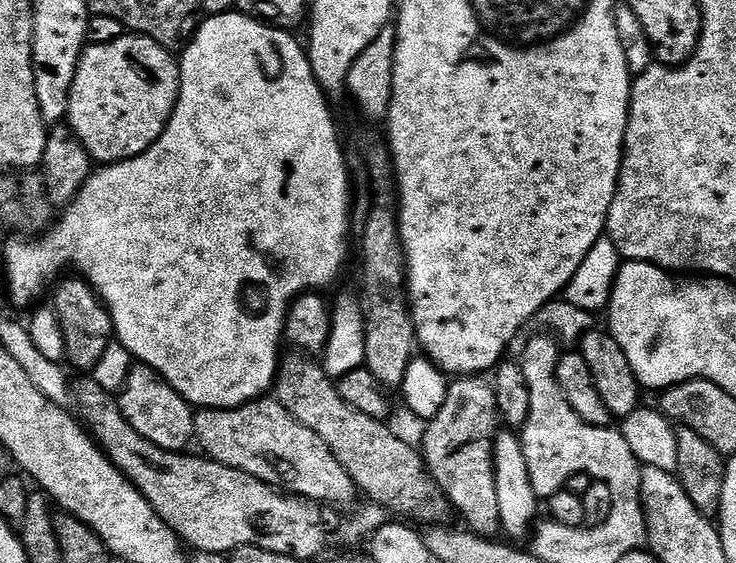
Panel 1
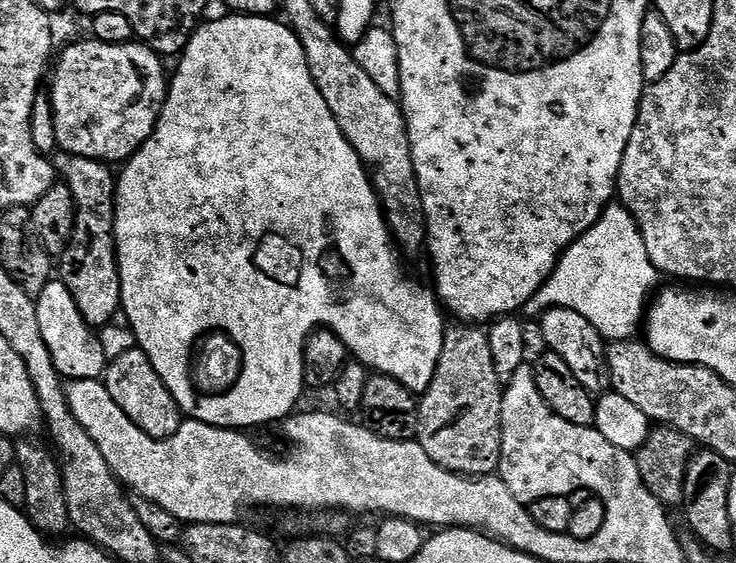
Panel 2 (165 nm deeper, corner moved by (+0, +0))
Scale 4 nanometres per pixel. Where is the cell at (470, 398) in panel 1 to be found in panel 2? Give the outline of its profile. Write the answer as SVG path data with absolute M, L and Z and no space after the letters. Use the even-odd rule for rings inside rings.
M480 326L449 327L438 370L418 400L415 439L438 466L460 476L491 476L500 466L502 381L494 370L487 331Z

